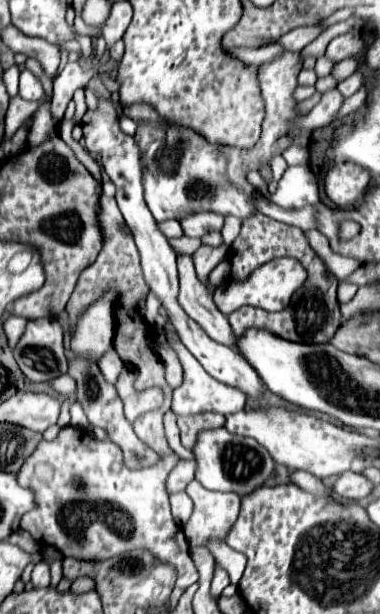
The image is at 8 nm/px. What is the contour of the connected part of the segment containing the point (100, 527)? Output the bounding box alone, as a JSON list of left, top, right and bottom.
[16,426,198,590]

